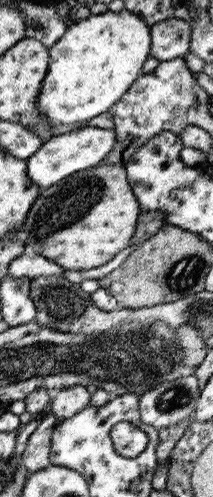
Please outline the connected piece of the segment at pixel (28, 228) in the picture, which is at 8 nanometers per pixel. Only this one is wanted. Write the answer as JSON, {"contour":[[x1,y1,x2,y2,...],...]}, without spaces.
{"contour":[[98,165,43,189,32,203,20,234,27,253,54,260,63,270,90,270,129,246,140,214,125,166]]}

